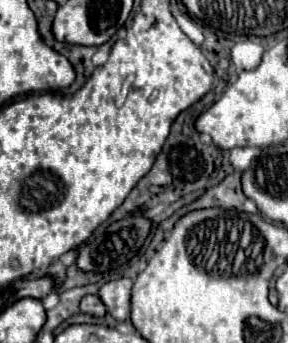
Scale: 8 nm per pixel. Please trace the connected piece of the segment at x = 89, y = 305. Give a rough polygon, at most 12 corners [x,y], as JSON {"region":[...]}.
{"region":[[97,294],[81,300],[81,312],[105,316],[107,308]]}

